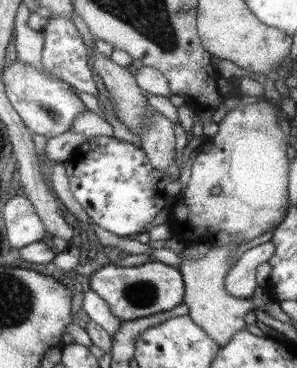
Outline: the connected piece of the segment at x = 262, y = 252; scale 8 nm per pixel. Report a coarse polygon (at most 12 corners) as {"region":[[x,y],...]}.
{"region":[[269,241],[245,250],[224,275],[225,291],[250,299],[257,265],[269,261]]}

